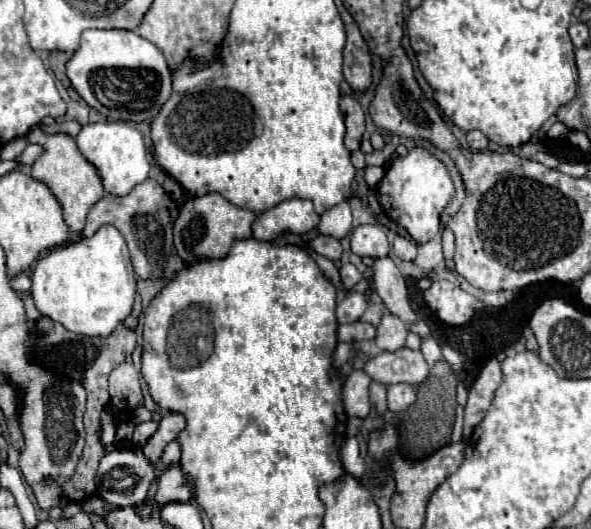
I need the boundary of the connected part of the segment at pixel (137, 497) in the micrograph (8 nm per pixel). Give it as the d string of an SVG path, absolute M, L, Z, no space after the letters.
M173 440L171 444L167 444L167 448L163 450L163 456L157 462L151 462L143 456L143 450L137 446L127 446L127 448L113 448L111 452L107 452L97 468L95 474L95 482L97 482L97 494L115 506L135 506L141 504L147 498L147 492L153 484L153 480L157 480L163 470L167 470L171 464L179 464L179 456L181 456L181 448L179 442Z

